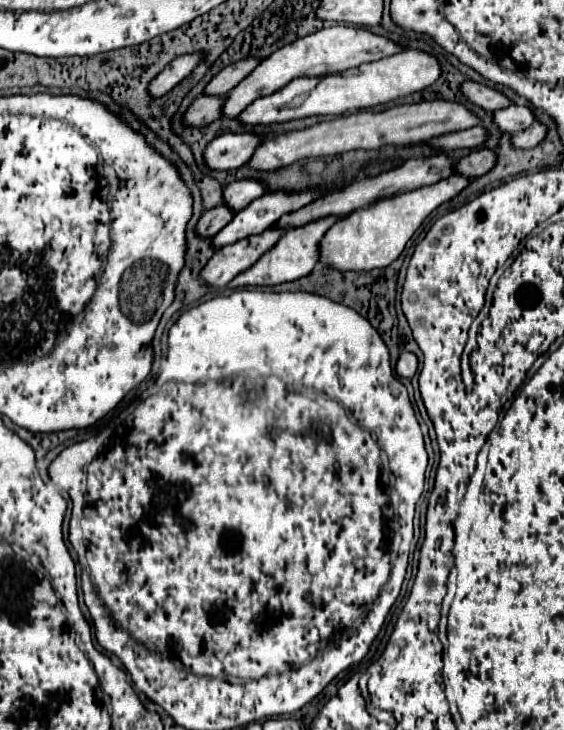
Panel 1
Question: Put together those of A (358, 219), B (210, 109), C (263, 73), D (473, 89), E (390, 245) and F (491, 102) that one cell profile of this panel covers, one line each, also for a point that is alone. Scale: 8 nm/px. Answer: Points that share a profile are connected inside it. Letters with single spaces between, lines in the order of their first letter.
A E
B
C
D F

